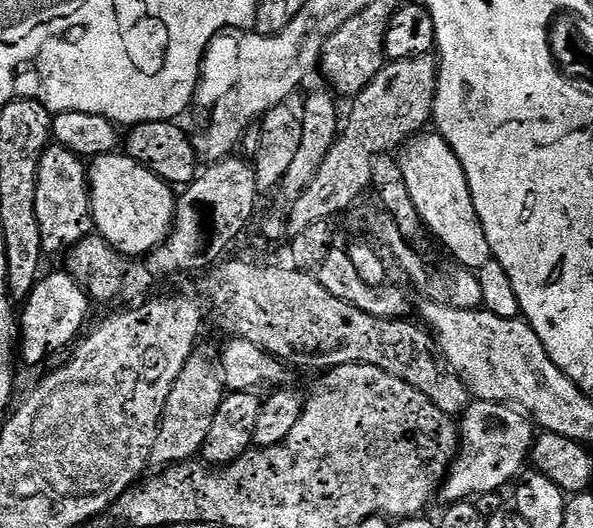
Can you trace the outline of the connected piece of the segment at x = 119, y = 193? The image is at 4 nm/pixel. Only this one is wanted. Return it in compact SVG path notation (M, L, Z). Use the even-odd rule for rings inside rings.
M111 152L108 156L96 155L90 161L87 169L87 179L91 186L91 213L95 219L94 231L109 242L109 246L116 248L122 256L128 258L146 257L149 246L158 246L167 240L173 223L172 185L161 179L153 170L149 170L132 156Z

